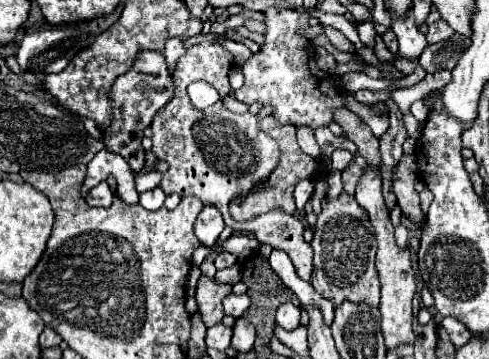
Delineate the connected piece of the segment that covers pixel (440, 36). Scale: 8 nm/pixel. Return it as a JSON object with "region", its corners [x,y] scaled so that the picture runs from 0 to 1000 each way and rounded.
{"region":[[[892,56],[875,72],[875,89],[871,89],[871,111],[875,123],[892,123],[900,111],[912,111],[916,100],[924,100],[928,84],[908,61],[908,56]]]}

